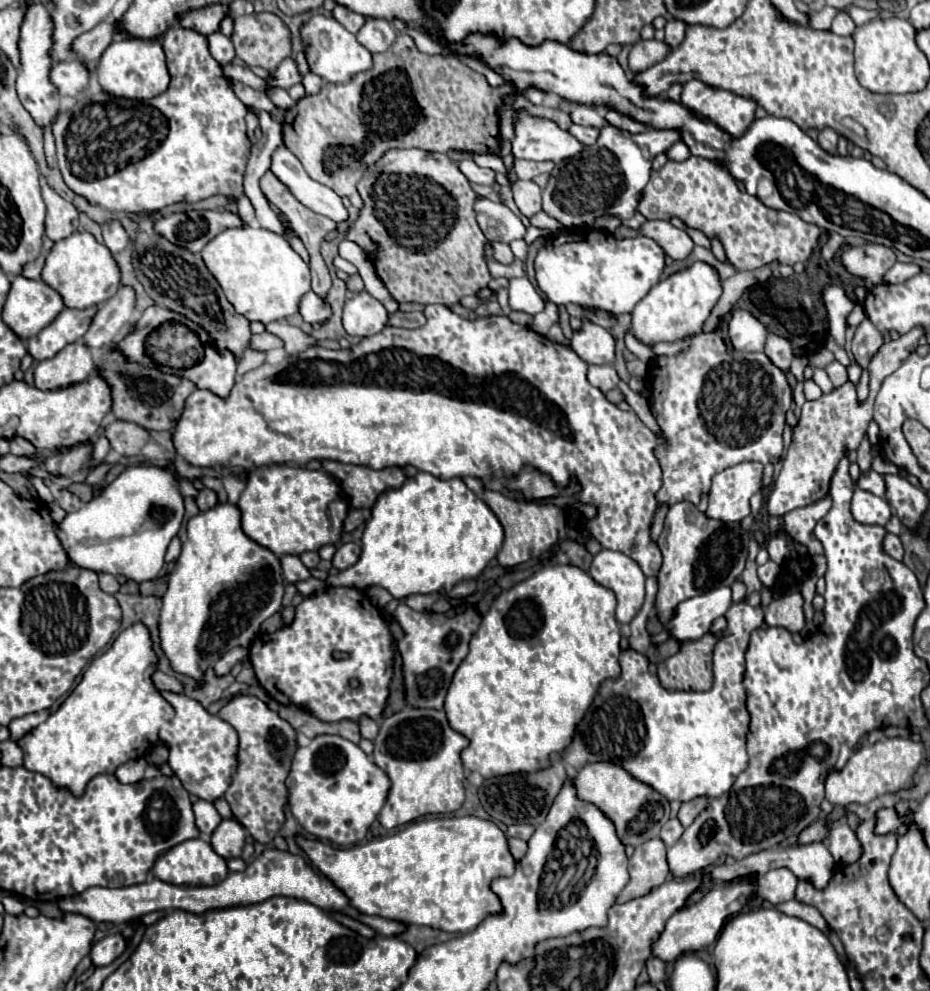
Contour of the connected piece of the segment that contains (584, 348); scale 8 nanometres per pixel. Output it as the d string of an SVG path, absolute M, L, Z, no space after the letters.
M583 321L583 327L573 333L571 349L585 361L593 365L615 361L615 339L613 335L591 321Z

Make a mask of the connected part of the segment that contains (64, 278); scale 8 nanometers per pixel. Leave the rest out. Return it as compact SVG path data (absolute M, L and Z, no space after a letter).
M75 231L69 239L61 239L53 245L43 267L43 281L61 293L67 307L87 309L111 299L117 293L121 271L113 253L103 243L99 243L89 231Z

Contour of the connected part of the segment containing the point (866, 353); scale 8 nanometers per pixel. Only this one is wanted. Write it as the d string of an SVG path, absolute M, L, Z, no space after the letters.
M863 319L863 323L855 331L853 347L851 347L851 351L855 355L855 361L863 369L867 369L871 357L877 353L877 349L881 345L883 345L883 335L877 331L877 327L869 319Z

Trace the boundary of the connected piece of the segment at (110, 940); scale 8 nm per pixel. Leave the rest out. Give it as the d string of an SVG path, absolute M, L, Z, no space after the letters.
M121 933L107 935L101 941L97 941L91 949L91 961L95 967L109 965L113 959L117 959L127 947L127 939Z

